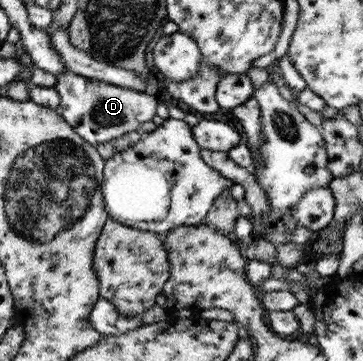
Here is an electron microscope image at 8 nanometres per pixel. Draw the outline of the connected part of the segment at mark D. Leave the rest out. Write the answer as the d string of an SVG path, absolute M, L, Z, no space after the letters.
M69 71L62 72L55 78L56 83L53 88L60 98L57 114L61 115L85 142L94 146L119 138L128 132L137 131L139 124L155 116L157 104L155 97L144 91L113 86L108 82L99 82L95 78L85 78Z

